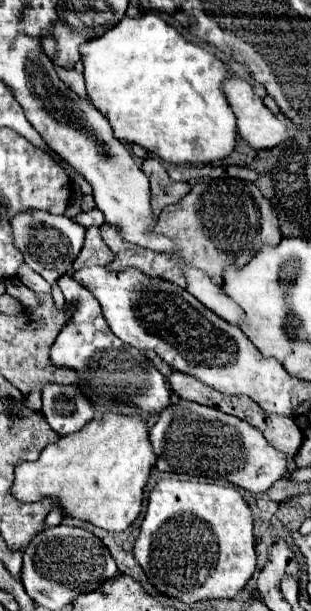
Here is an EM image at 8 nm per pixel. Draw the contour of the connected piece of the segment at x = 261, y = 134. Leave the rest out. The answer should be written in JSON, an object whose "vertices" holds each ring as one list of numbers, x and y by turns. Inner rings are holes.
{"vertices":[[231,76,223,84,225,96,237,116,241,138,255,150,267,150,289,140,287,126,271,114,263,100,251,90,249,82]]}

